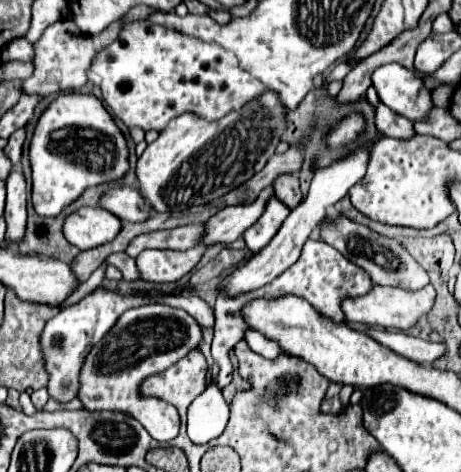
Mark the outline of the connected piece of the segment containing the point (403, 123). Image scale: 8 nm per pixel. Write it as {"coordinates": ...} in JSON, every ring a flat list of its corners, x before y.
{"coordinates":[[367,89,367,101,375,107,375,127,381,133,389,133,389,137,413,137,413,123,407,117,393,113,387,105,381,103,375,89]]}

